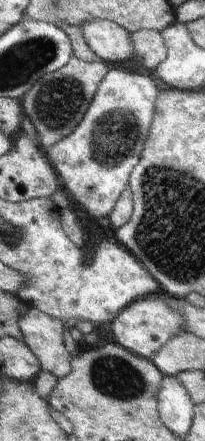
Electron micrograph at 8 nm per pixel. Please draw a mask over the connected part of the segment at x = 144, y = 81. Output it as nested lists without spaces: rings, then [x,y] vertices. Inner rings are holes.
[[[112,66],[98,85],[96,94],[80,124],[67,137],[45,151],[45,156],[58,174],[61,188],[68,190],[70,201],[75,200],[76,204],[82,206],[82,210],[85,210],[90,218],[94,218],[94,220],[108,218],[120,193],[124,192],[124,189],[128,189],[130,172],[140,160],[155,114],[155,100],[158,93],[159,90],[152,77]]]

